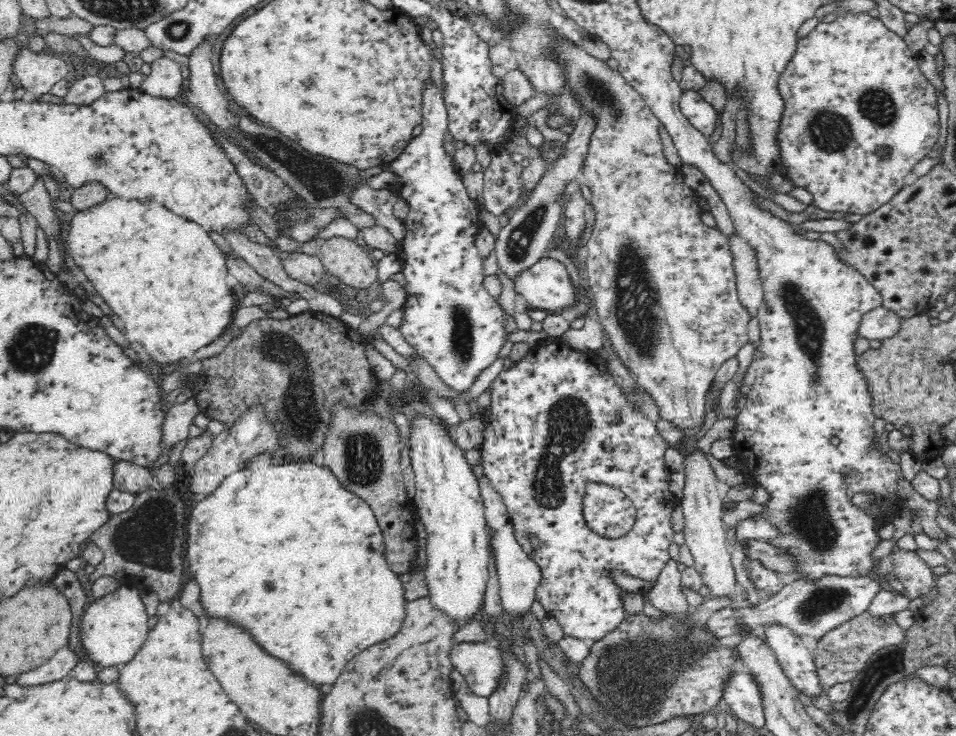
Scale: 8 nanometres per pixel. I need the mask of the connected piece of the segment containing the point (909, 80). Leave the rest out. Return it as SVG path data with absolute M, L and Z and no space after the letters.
M844 12L838 15L836 20L830 23L819 21L814 30L806 35L806 38L798 38L796 50L792 58L777 76L777 93L783 100L783 109L777 122L775 132L775 144L777 144L776 172L780 172L796 187L806 188L812 194L812 205L824 212L842 212L866 216L875 212L891 202L891 198L898 194L904 187L906 176L918 164L920 160L928 156L928 152L938 148L938 130L940 130L938 117L938 104L936 104L936 92L932 83L926 79L918 65L919 54L910 50L904 39L899 34L890 30L890 27L880 18L874 18L867 13Z

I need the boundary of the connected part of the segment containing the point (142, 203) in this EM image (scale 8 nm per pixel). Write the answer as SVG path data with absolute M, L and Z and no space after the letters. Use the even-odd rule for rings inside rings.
M110 196L102 203L88 207L82 212L74 214L70 224L70 231L68 232L68 245L70 254L74 257L74 261L78 263L79 268L88 276L88 280L94 284L96 292L106 300L106 304L120 316L122 324L126 332L127 340L138 342L146 350L157 363L162 365L174 363L188 358L198 351L198 348L208 346L210 342L215 342L224 332L226 332L231 323L232 314L234 312L234 297L232 290L226 284L227 265L225 263L225 254L222 249L212 242L210 236L204 232L204 228L192 220L186 220L174 212L170 212L166 206L162 206L160 202L154 200L132 200L124 197Z

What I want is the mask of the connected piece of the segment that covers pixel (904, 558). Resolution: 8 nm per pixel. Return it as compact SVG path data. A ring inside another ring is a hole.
M898 550L878 560L875 578L881 581L887 572L896 573L897 582L904 586L911 599L936 592L935 573L915 552Z

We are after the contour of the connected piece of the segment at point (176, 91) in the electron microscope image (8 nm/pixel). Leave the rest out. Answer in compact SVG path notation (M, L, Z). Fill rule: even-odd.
M162 56L151 63L151 73L144 77L139 88L146 94L171 99L178 98L183 84L178 62Z

